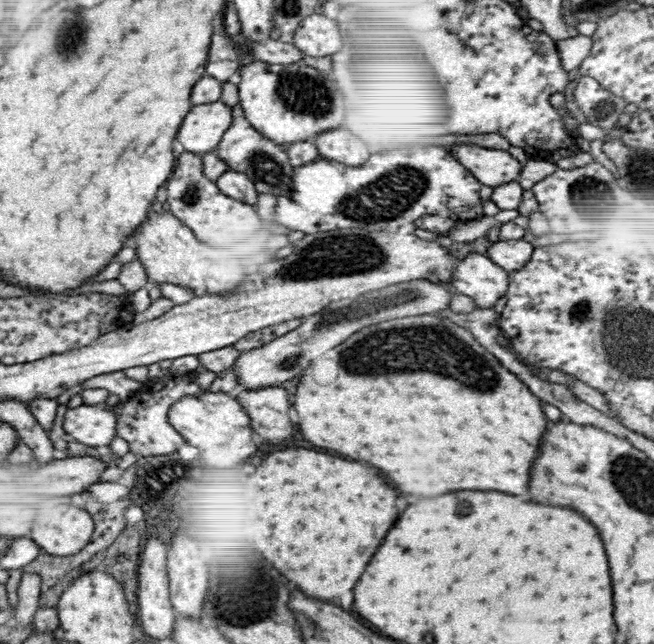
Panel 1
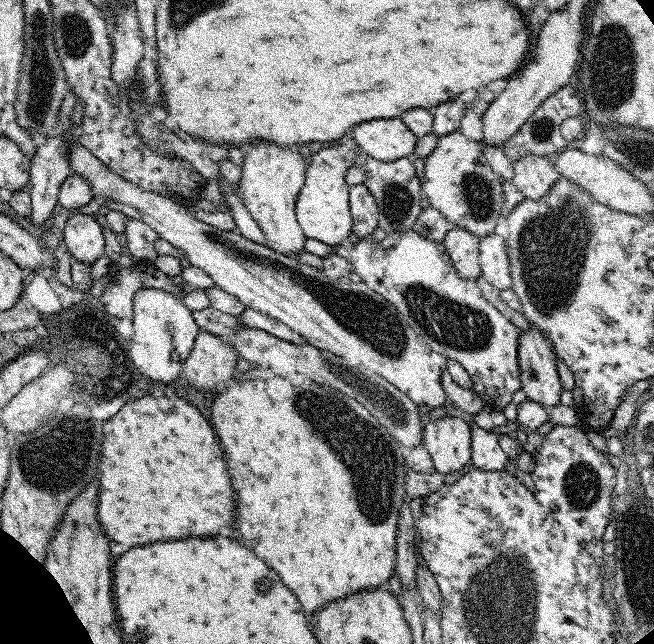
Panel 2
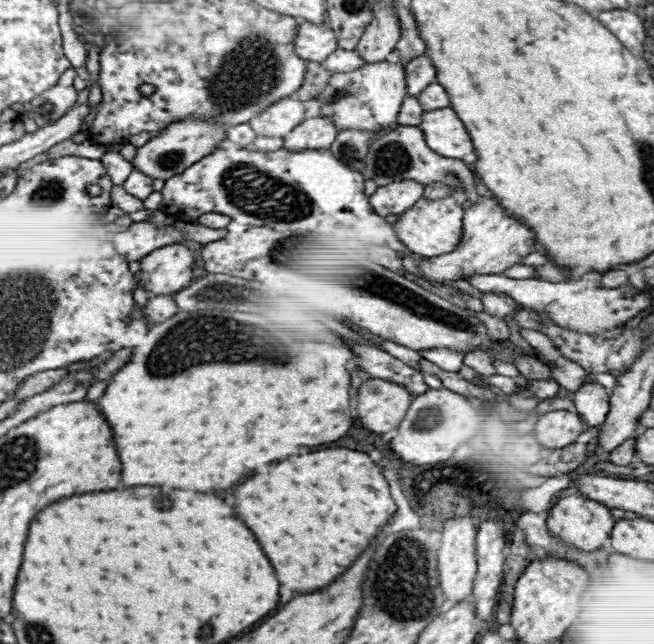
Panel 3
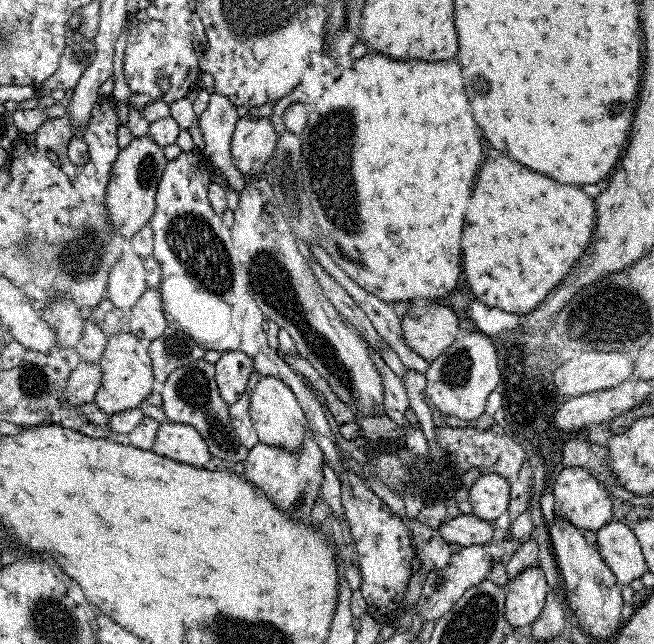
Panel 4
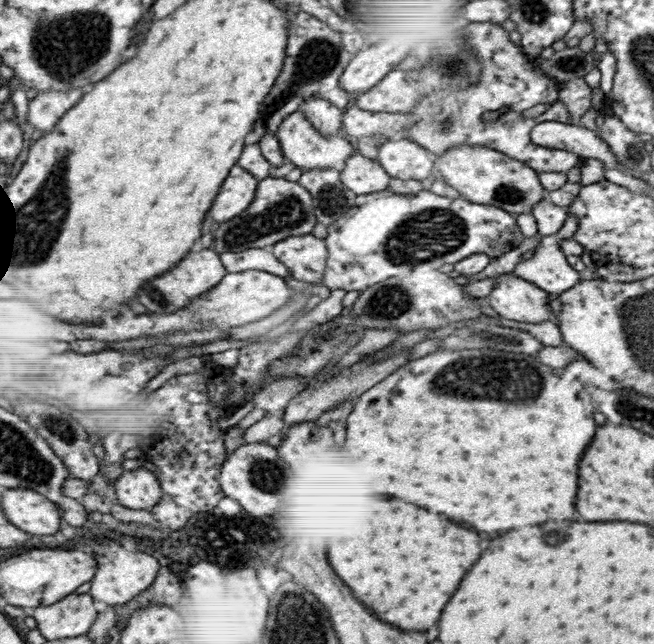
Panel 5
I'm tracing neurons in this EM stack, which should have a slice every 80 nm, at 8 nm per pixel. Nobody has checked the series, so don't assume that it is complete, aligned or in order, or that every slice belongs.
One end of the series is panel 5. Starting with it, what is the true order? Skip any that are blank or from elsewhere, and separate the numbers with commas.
5, 4, 3, 2, 1

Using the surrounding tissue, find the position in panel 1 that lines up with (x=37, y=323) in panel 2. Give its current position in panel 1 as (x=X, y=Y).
(x=119, y=514)

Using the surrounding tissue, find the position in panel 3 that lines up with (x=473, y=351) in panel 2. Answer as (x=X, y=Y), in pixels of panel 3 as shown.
(x=220, y=195)

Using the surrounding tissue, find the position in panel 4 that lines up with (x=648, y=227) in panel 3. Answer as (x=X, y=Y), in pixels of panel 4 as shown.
(x=312, y=618)

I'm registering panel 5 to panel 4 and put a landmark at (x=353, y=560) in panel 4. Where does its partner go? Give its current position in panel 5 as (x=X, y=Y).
(x=100, y=348)

